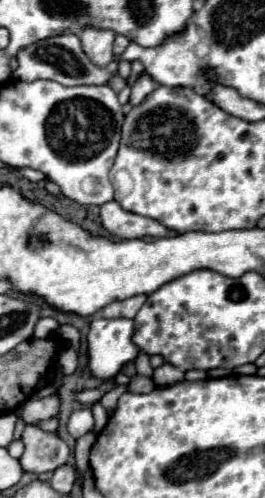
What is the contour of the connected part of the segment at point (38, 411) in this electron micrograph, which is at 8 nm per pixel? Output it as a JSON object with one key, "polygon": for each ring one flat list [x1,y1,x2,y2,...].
{"polygon":[[49,394,45,398,27,400,21,408,21,420,25,424,33,424,37,420,49,420,59,414,59,394]]}

